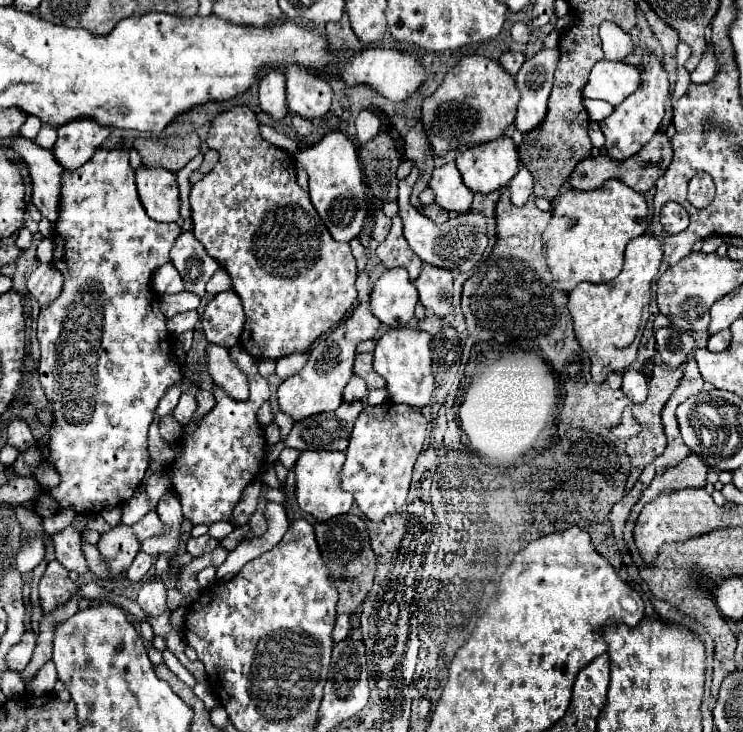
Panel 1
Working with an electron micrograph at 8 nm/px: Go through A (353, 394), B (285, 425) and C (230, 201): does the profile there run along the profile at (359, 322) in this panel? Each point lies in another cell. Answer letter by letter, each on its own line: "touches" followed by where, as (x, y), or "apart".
A: touches (345, 386)
B: touches (286, 414)
C: touches (345, 316)

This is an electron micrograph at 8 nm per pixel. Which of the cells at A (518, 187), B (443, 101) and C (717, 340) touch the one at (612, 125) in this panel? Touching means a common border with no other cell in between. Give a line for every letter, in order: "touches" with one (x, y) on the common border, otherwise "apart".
A: apart
B: apart
C: apart

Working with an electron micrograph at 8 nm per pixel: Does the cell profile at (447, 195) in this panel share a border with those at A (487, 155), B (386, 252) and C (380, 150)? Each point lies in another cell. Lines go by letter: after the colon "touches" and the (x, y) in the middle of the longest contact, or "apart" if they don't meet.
A: touches (461, 178)
B: apart
C: apart

